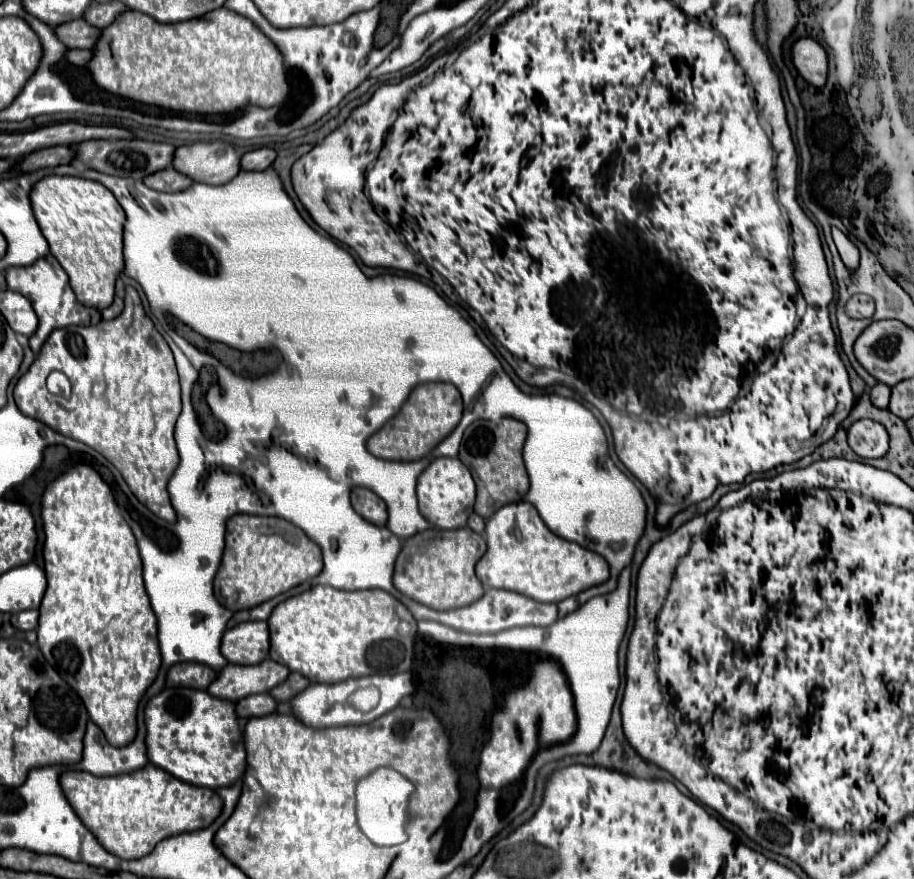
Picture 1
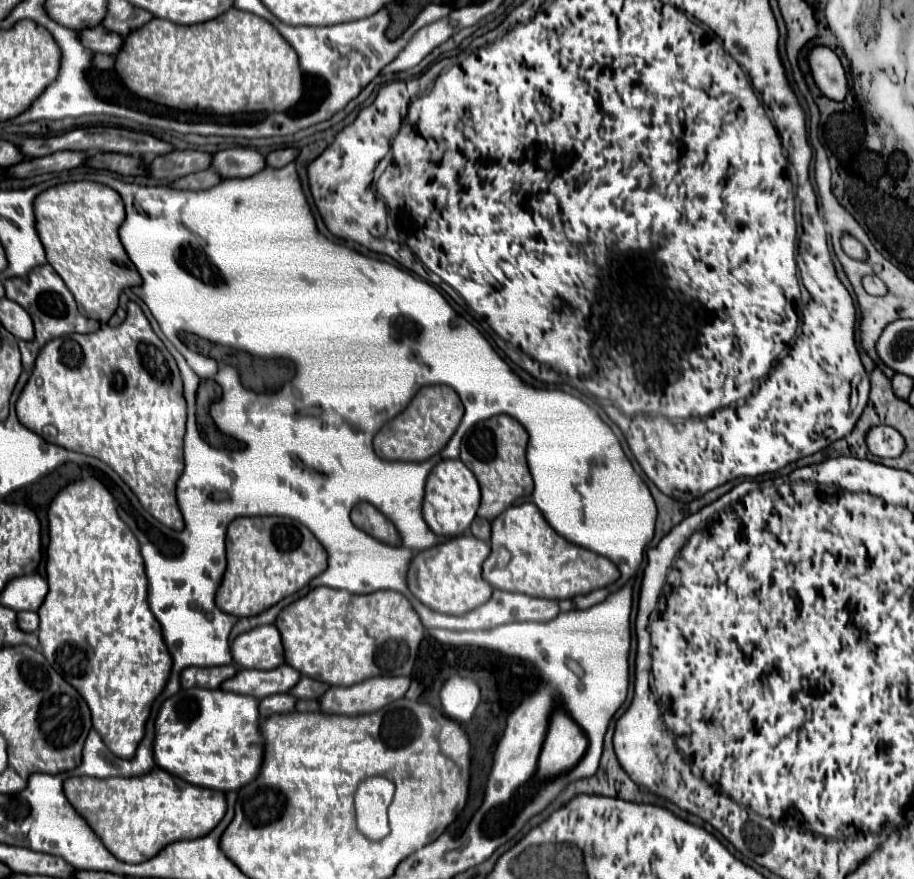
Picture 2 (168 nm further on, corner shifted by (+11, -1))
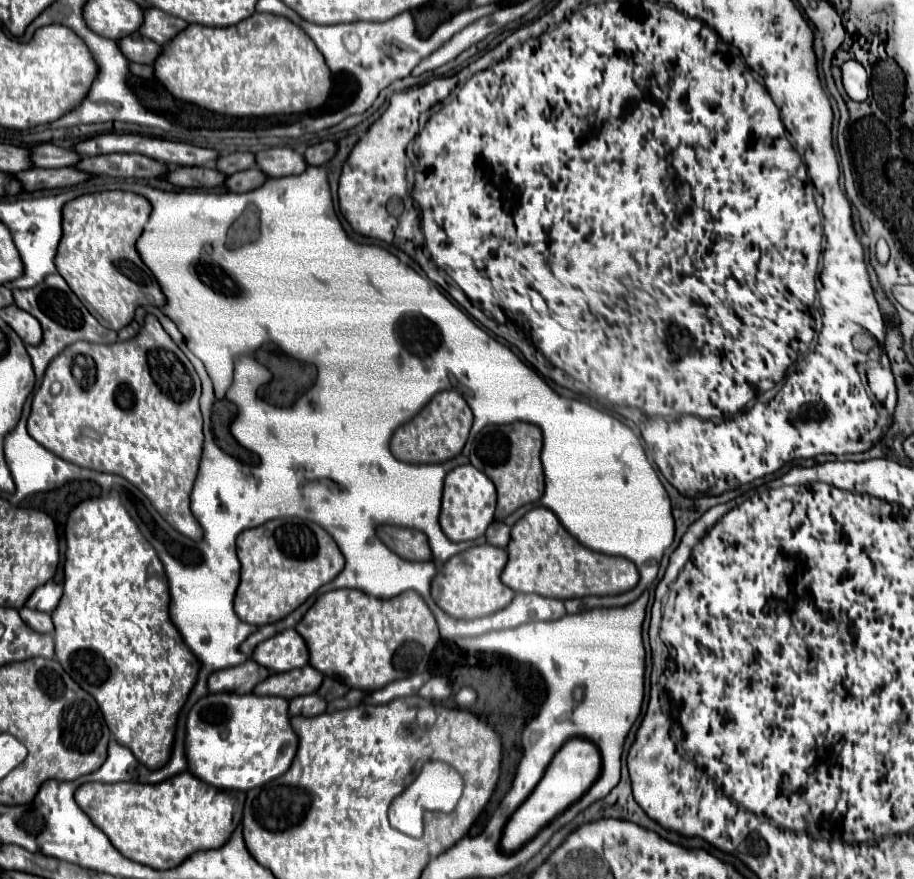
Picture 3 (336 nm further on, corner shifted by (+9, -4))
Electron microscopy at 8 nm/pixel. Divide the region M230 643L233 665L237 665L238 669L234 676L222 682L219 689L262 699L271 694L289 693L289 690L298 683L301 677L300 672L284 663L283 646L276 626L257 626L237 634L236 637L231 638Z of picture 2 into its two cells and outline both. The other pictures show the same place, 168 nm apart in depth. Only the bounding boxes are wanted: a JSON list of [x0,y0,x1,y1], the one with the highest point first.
[[230,625,284,670],[219,663,300,699]]

